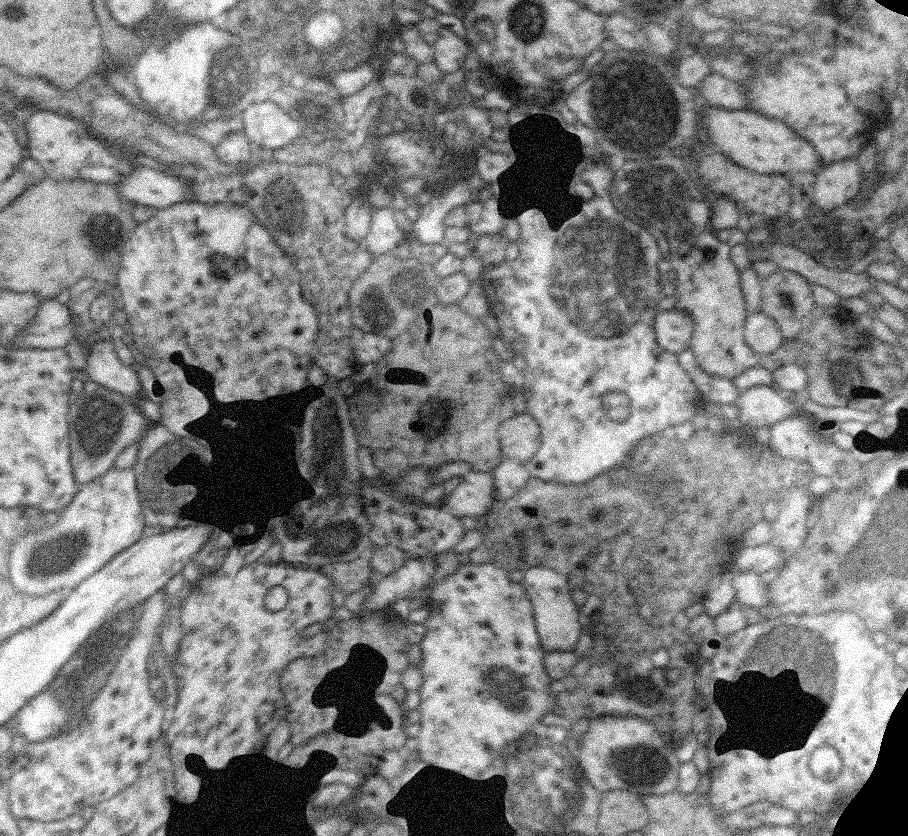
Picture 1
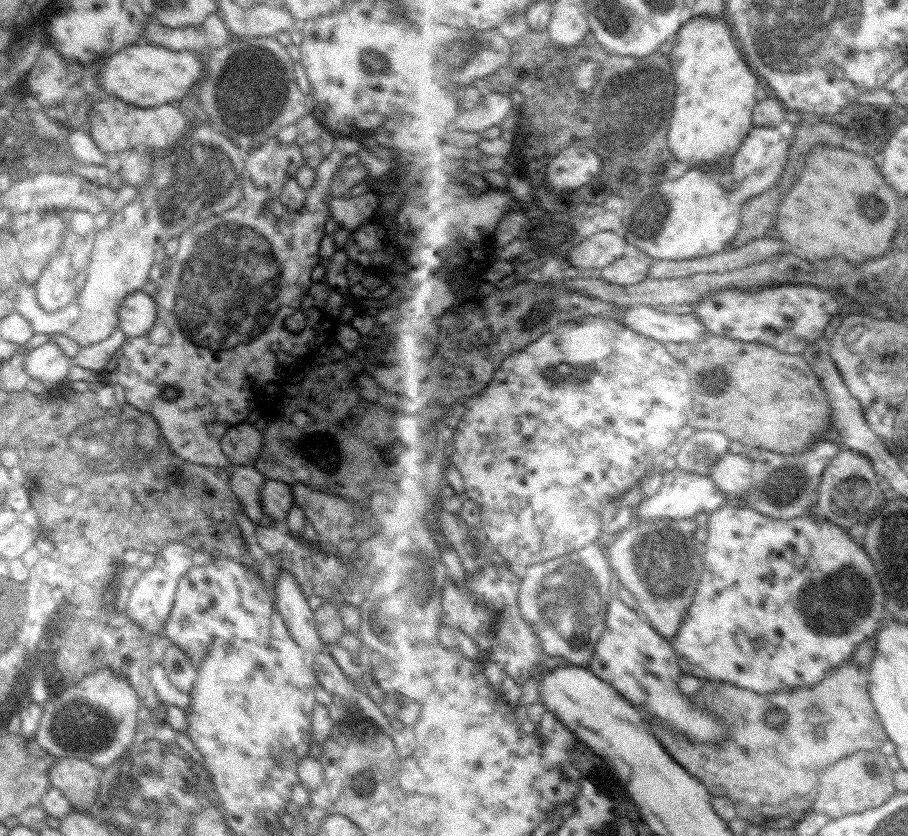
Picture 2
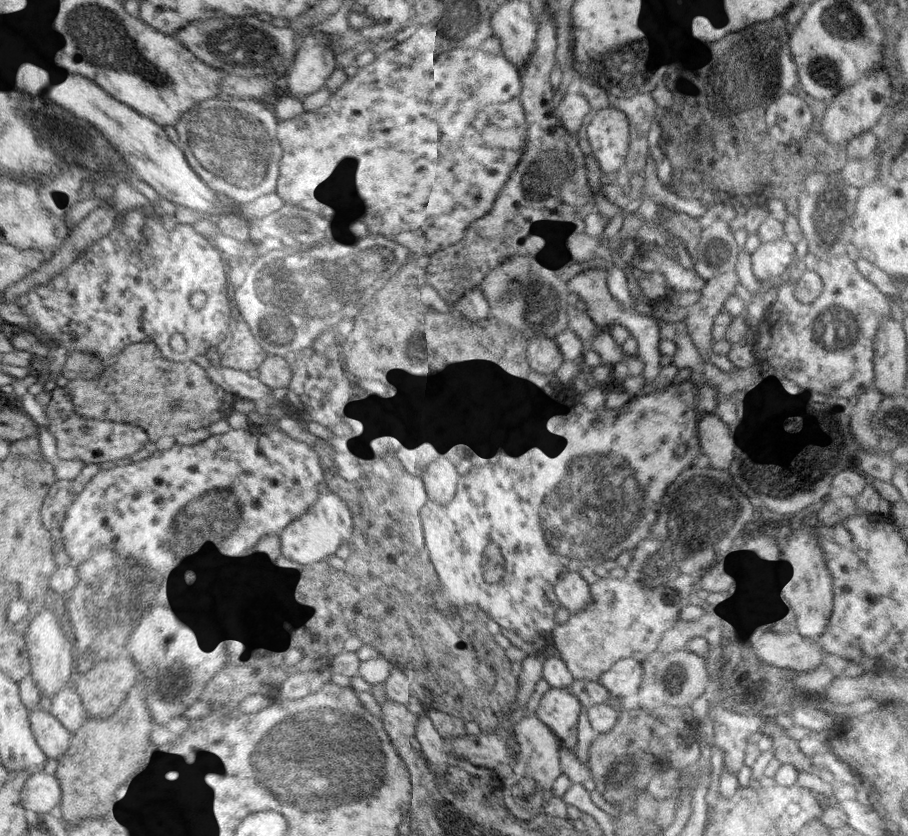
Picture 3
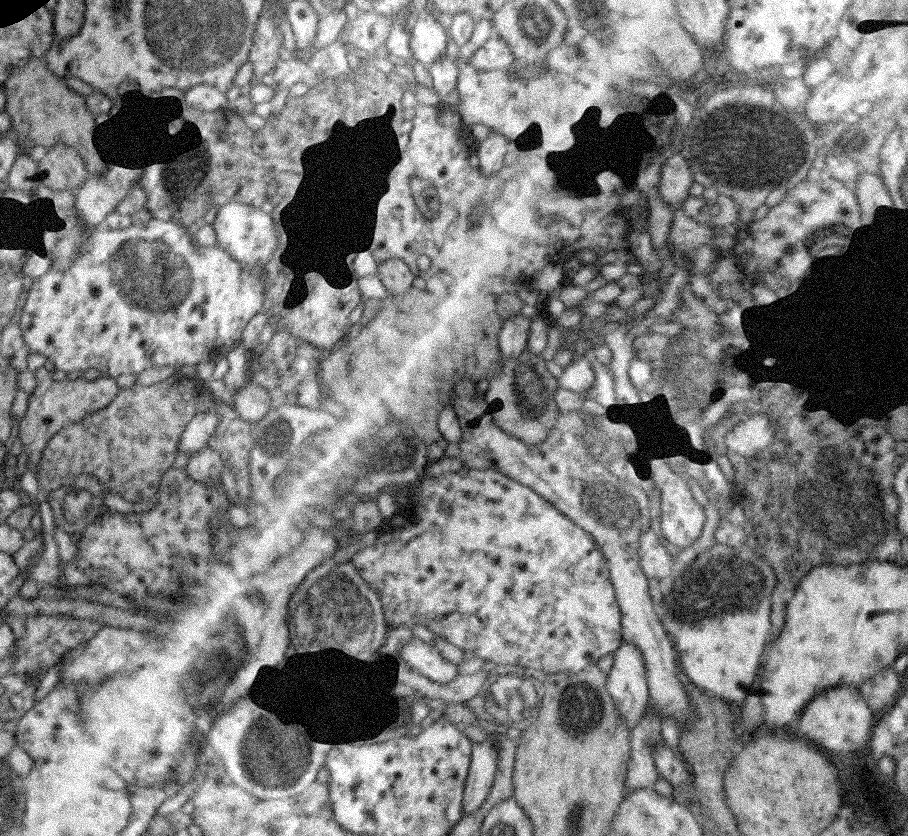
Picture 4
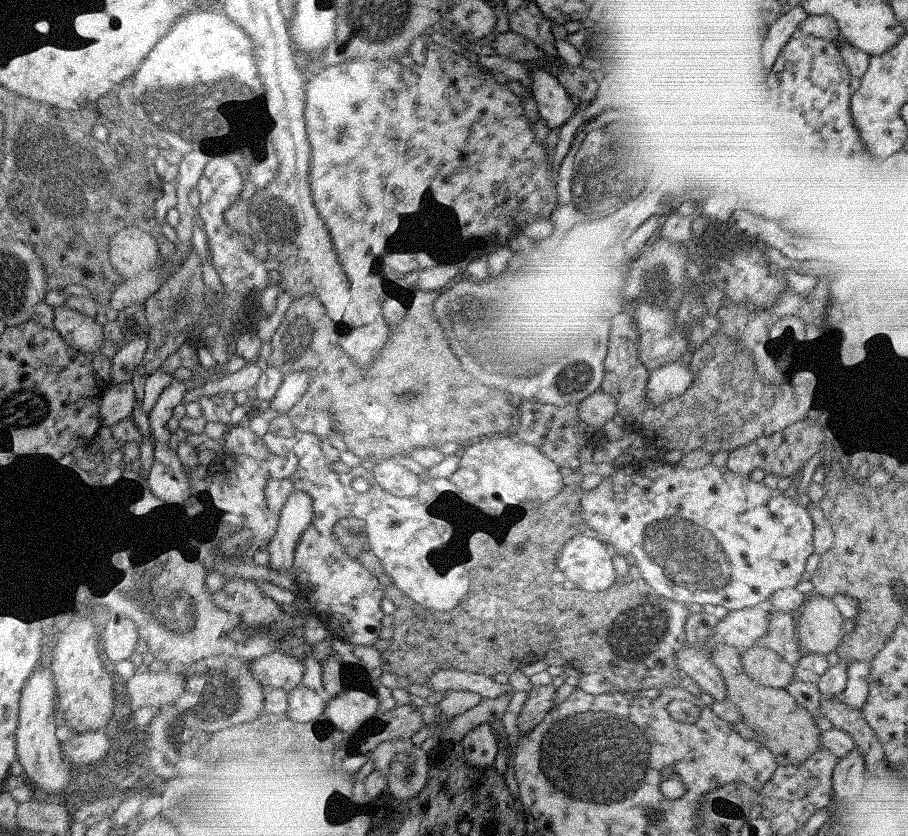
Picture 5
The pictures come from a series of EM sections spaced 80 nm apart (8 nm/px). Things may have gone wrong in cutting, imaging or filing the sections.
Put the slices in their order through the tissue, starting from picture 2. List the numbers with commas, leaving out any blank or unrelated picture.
2, 1, 3, 4, 5

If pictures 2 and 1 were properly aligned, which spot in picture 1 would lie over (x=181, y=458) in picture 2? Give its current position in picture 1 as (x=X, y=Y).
(x=577, y=484)

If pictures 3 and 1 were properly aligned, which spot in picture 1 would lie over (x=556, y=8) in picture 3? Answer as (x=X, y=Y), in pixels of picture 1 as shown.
(x=133, y=142)

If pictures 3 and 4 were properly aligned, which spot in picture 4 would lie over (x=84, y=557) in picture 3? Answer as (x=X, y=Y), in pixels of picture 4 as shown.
(x=46, y=282)

